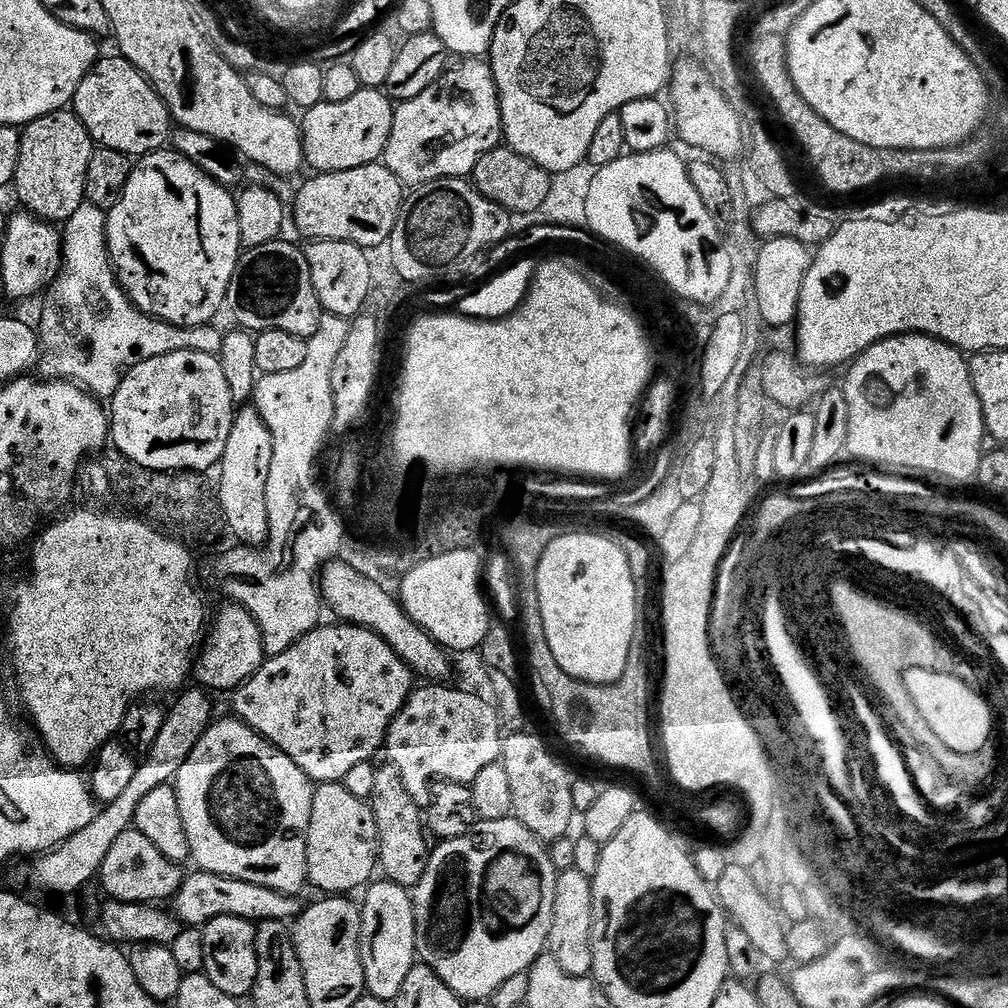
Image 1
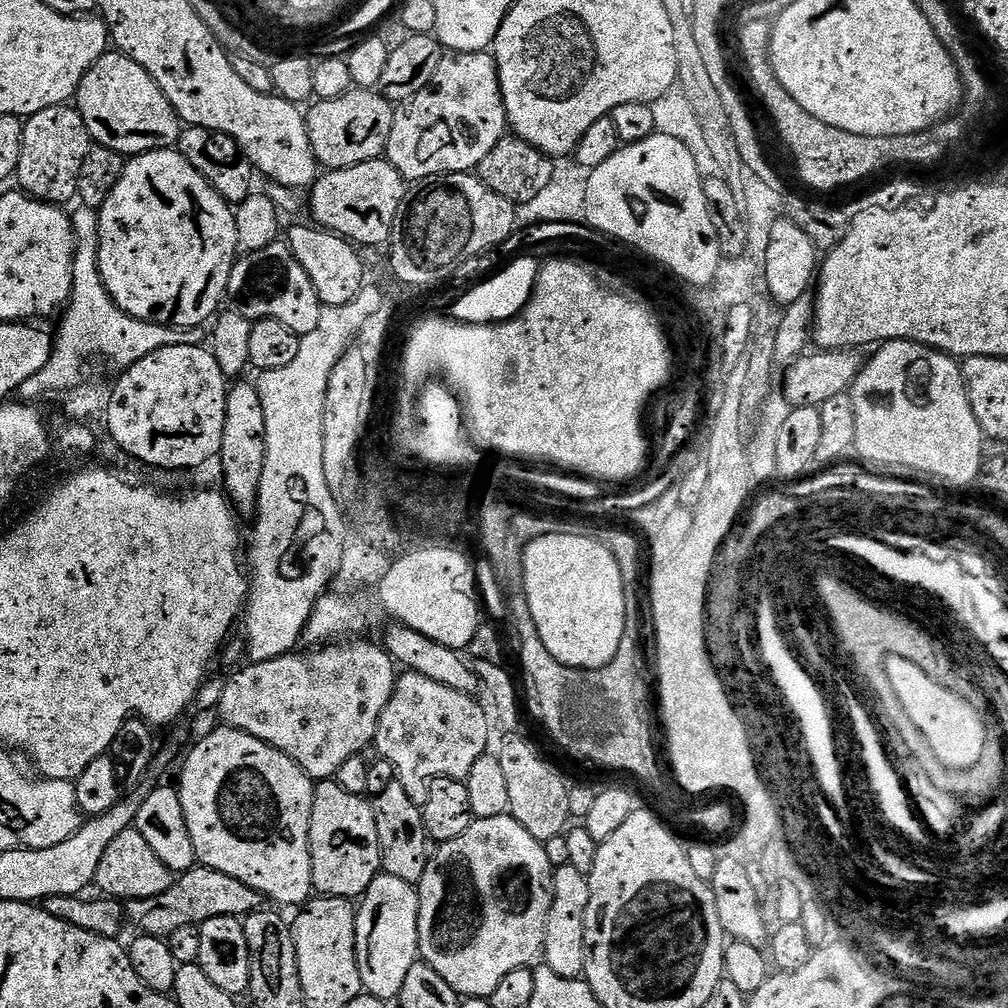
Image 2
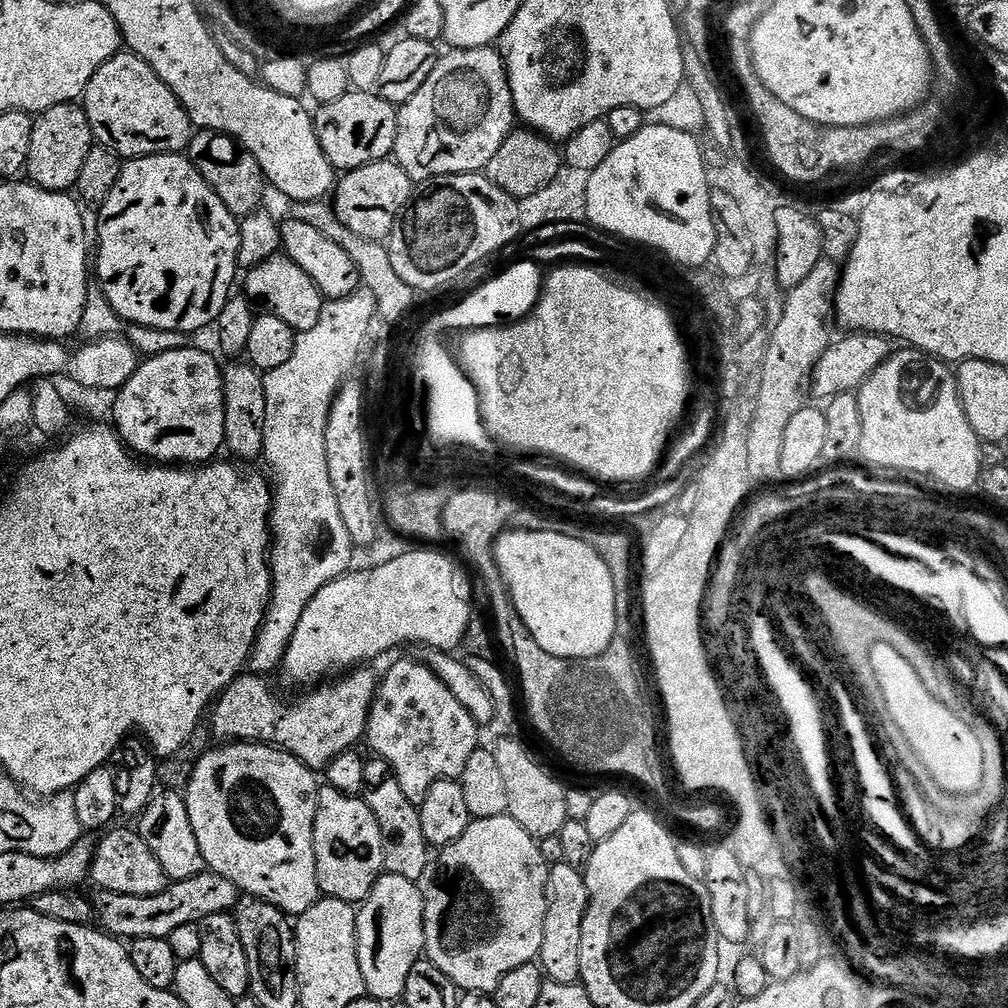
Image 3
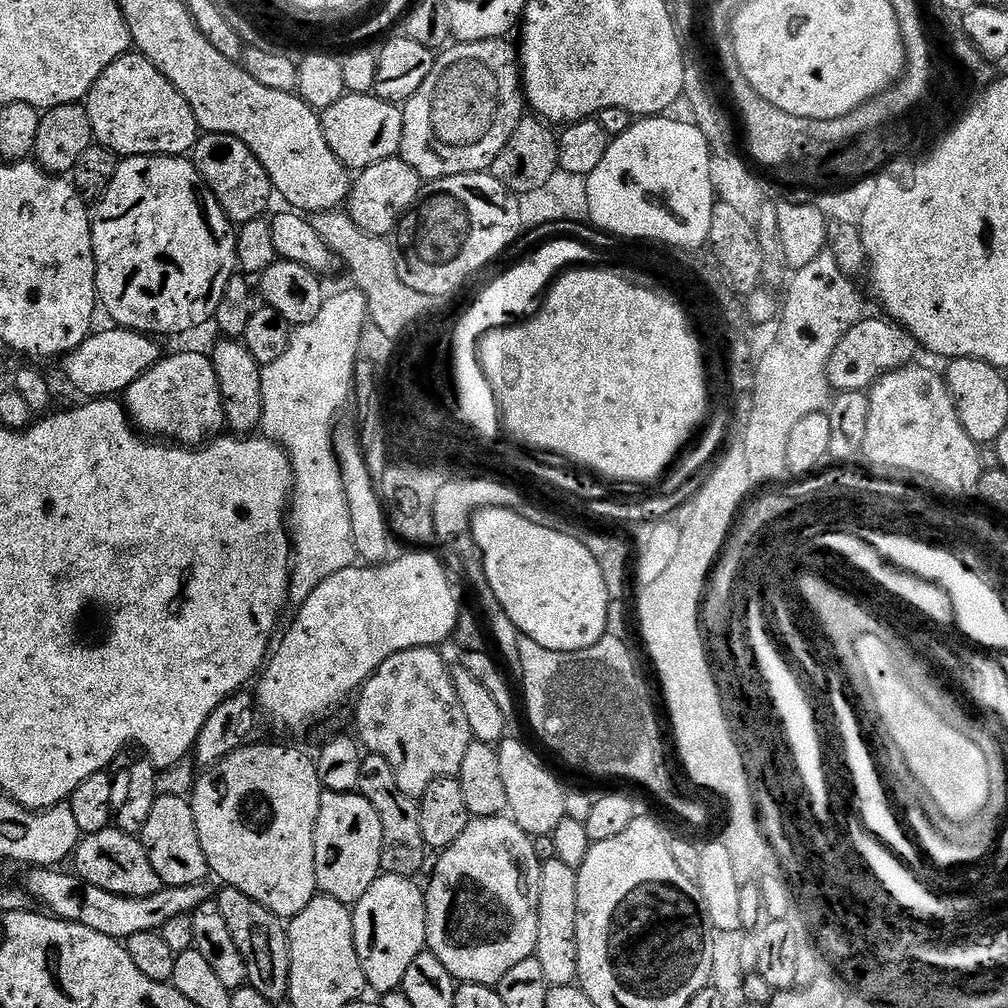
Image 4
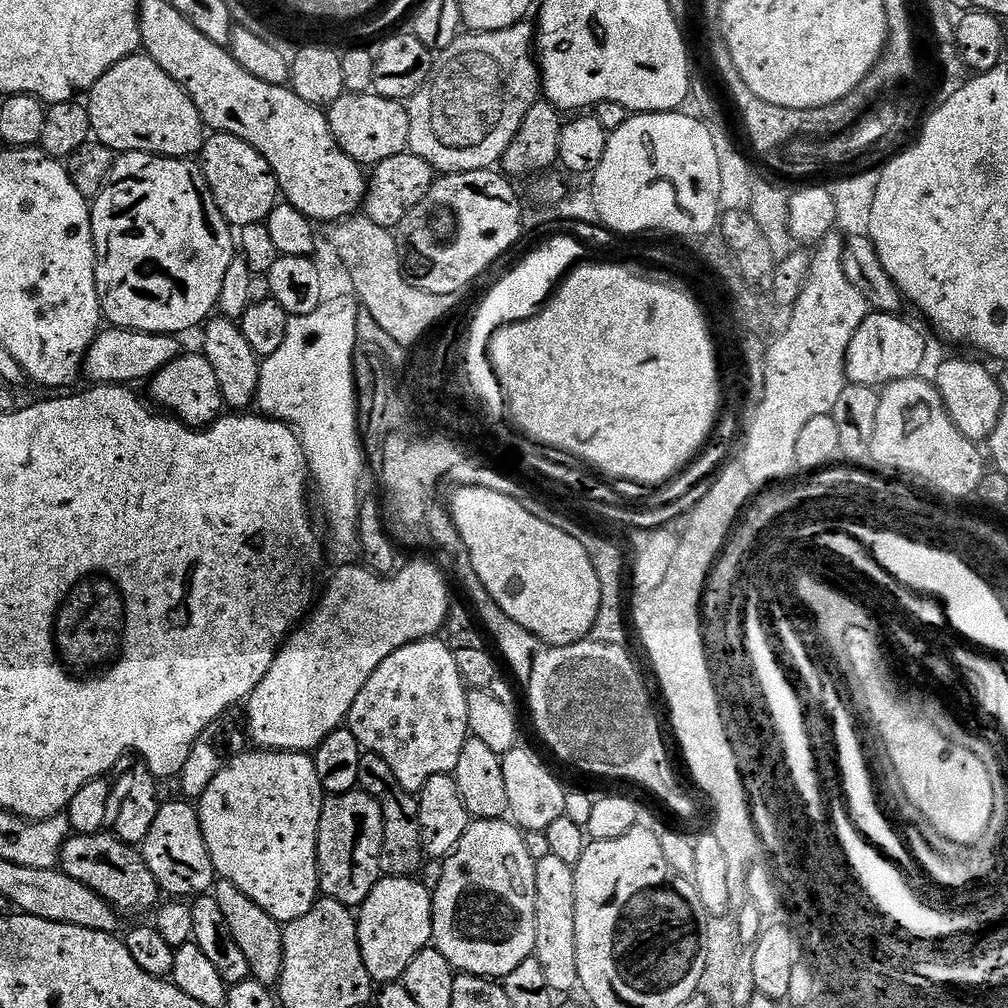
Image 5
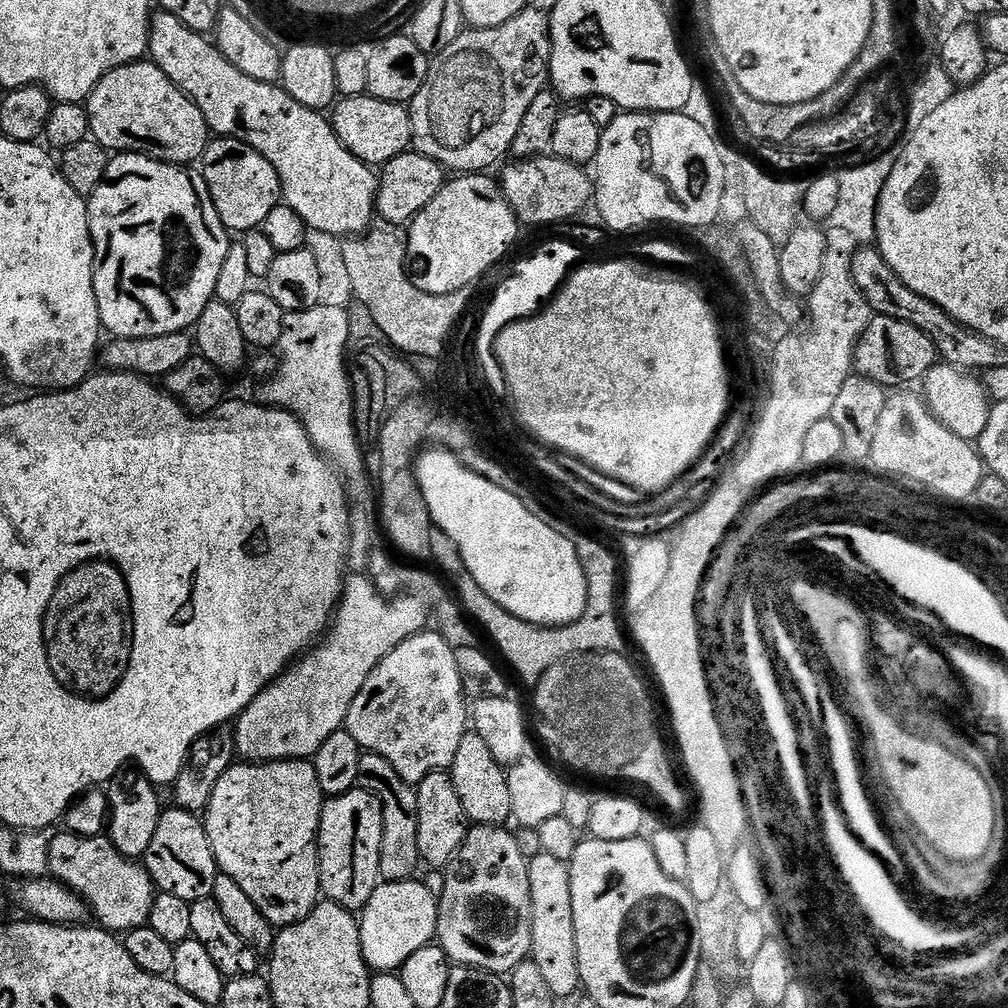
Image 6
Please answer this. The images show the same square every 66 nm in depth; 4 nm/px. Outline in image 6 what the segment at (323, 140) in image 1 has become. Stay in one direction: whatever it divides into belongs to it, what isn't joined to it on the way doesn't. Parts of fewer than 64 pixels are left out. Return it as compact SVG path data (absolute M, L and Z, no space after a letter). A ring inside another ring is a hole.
M367 94L345 96L335 105L332 114L330 123L336 137L363 164L383 166L412 148L412 113L403 104L386 102Z

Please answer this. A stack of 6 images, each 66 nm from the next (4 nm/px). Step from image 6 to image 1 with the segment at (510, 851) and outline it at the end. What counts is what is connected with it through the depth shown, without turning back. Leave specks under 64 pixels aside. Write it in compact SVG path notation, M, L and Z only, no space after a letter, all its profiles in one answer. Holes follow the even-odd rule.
M515 818L482 820L477 823L473 831L467 832L462 838L437 843L431 849L426 874L422 874L422 878L415 886L412 897L414 922L416 923L417 957L423 963L430 965L438 974L438 978L442 978L442 982L446 982L446 986L450 986L450 990L454 990L454 994L460 996L461 1001L488 1000L494 994L494 990L498 990L498 986L502 986L502 982L506 982L506 978L511 978L513 974L527 972L539 956L545 955L548 948L550 926L554 918L557 875L556 867L552 865L548 857L548 848L545 841L538 839L530 830L526 830L526 826L522 826L522 822Z

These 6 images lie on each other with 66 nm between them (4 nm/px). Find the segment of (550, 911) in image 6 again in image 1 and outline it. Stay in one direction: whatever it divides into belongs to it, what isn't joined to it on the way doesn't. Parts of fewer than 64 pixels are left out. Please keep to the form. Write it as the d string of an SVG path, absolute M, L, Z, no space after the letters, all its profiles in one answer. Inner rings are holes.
M571 868L559 873L556 877L556 897L554 898L554 918L548 935L548 948L550 955L556 959L558 966L566 970L571 976L592 976L592 927L594 926L594 894L592 893L592 878L582 874L579 870Z

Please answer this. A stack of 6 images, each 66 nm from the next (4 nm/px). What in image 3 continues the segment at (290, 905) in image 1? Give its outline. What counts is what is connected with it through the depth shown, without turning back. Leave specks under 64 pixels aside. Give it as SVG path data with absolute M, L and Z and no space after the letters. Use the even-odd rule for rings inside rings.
M211 870L199 872L194 878L169 883L168 887L163 888L162 891L153 896L114 894L103 890L97 891L95 894L97 896L96 900L94 899L94 916L97 921L100 919L99 927L108 935L115 936L124 942L131 942L138 938L162 938L166 940L170 934L174 934L174 930L178 930L178 926L200 924L205 917L213 916L219 912L231 913L242 900L240 888L234 886L234 882L230 882L230 878L222 878L222 874Z

